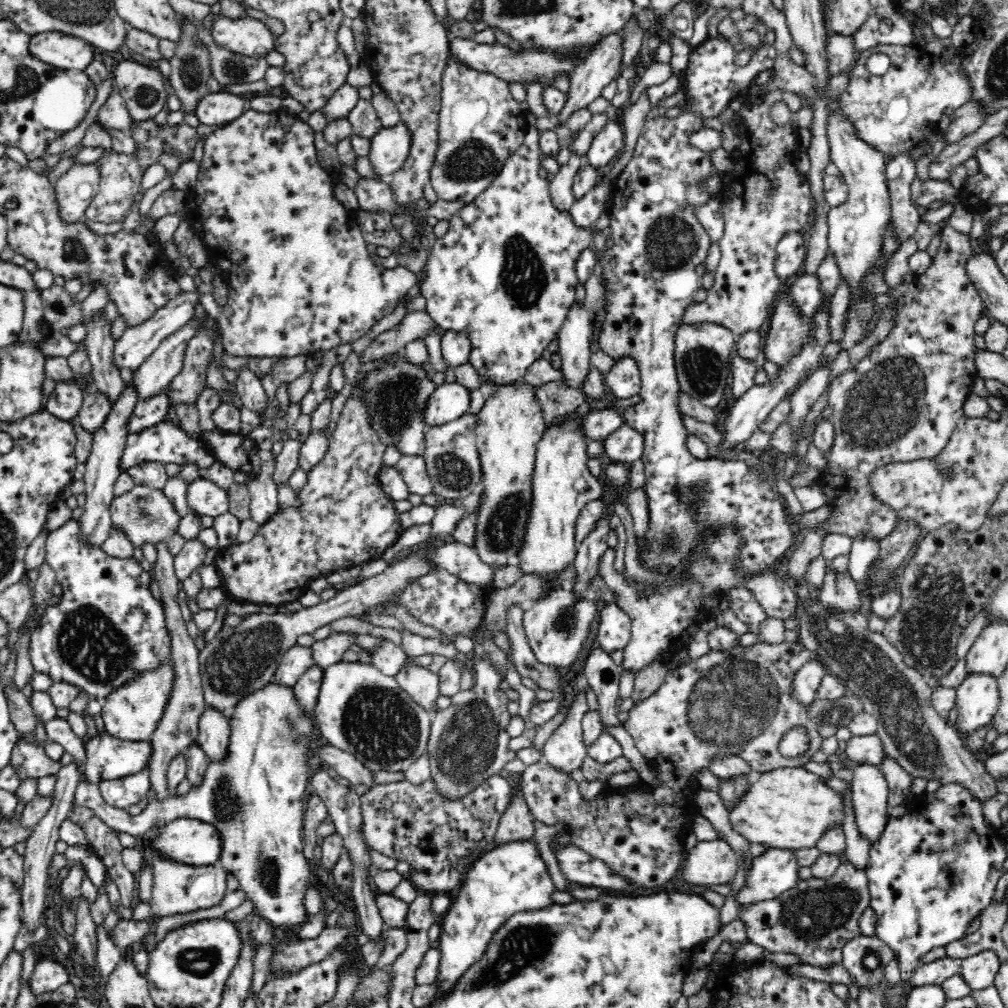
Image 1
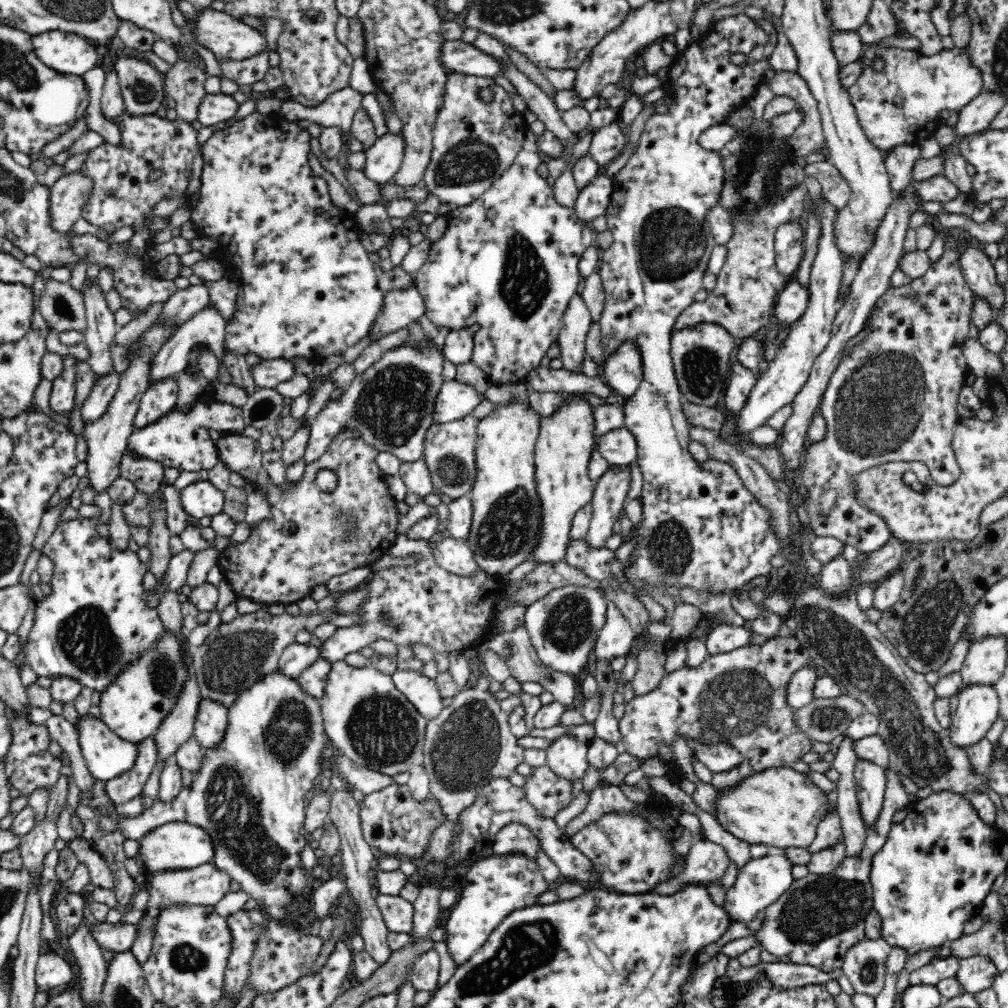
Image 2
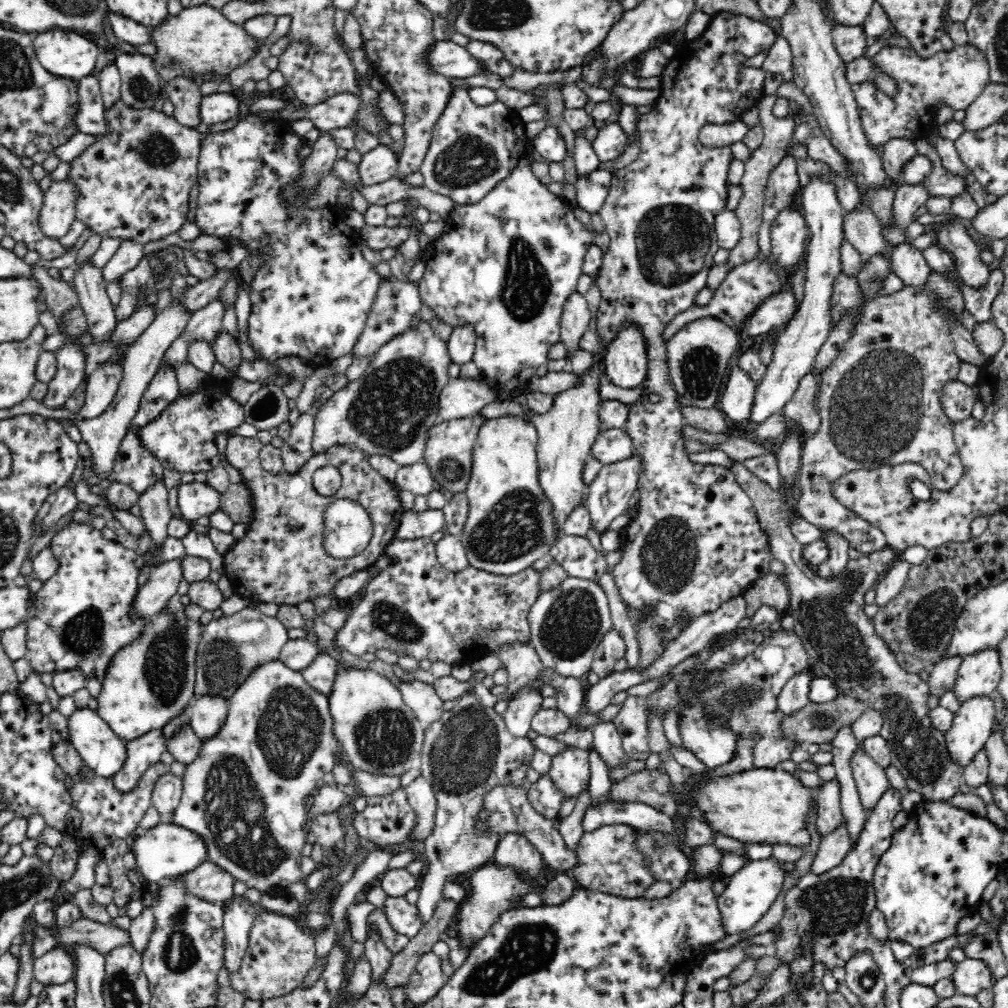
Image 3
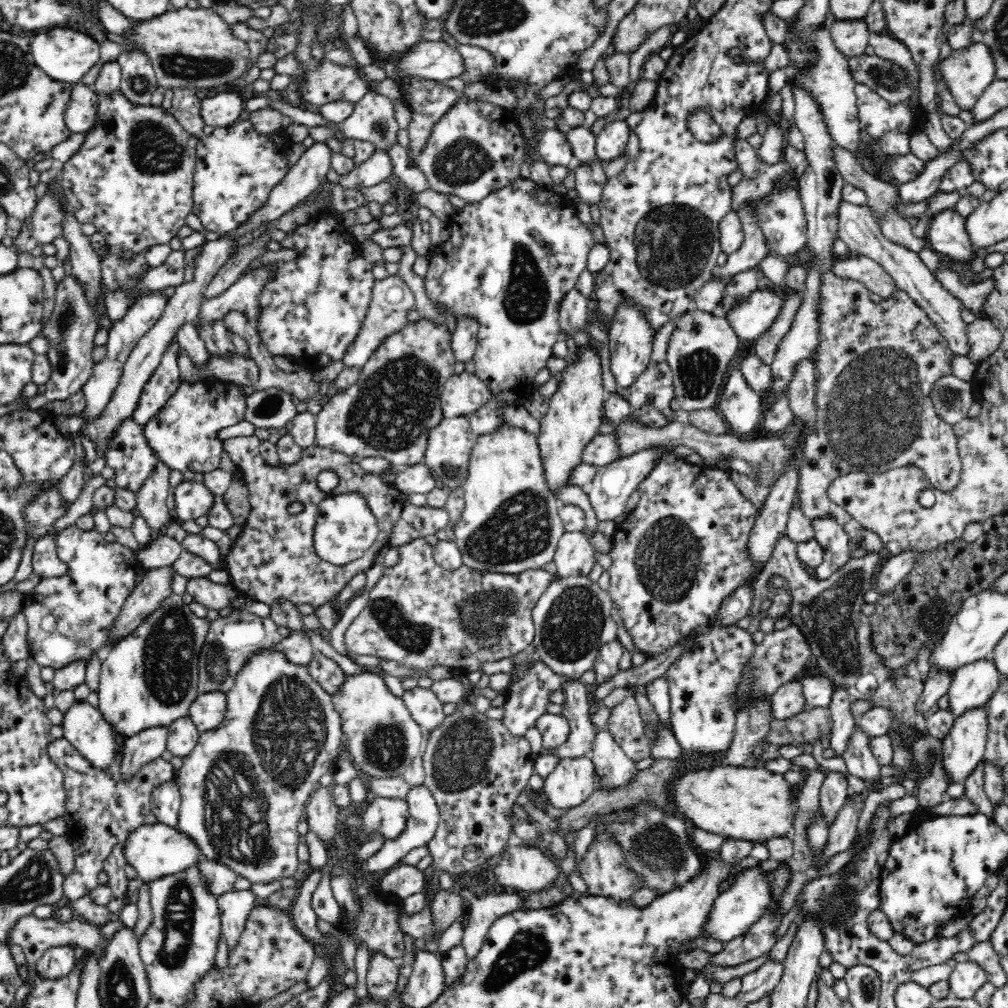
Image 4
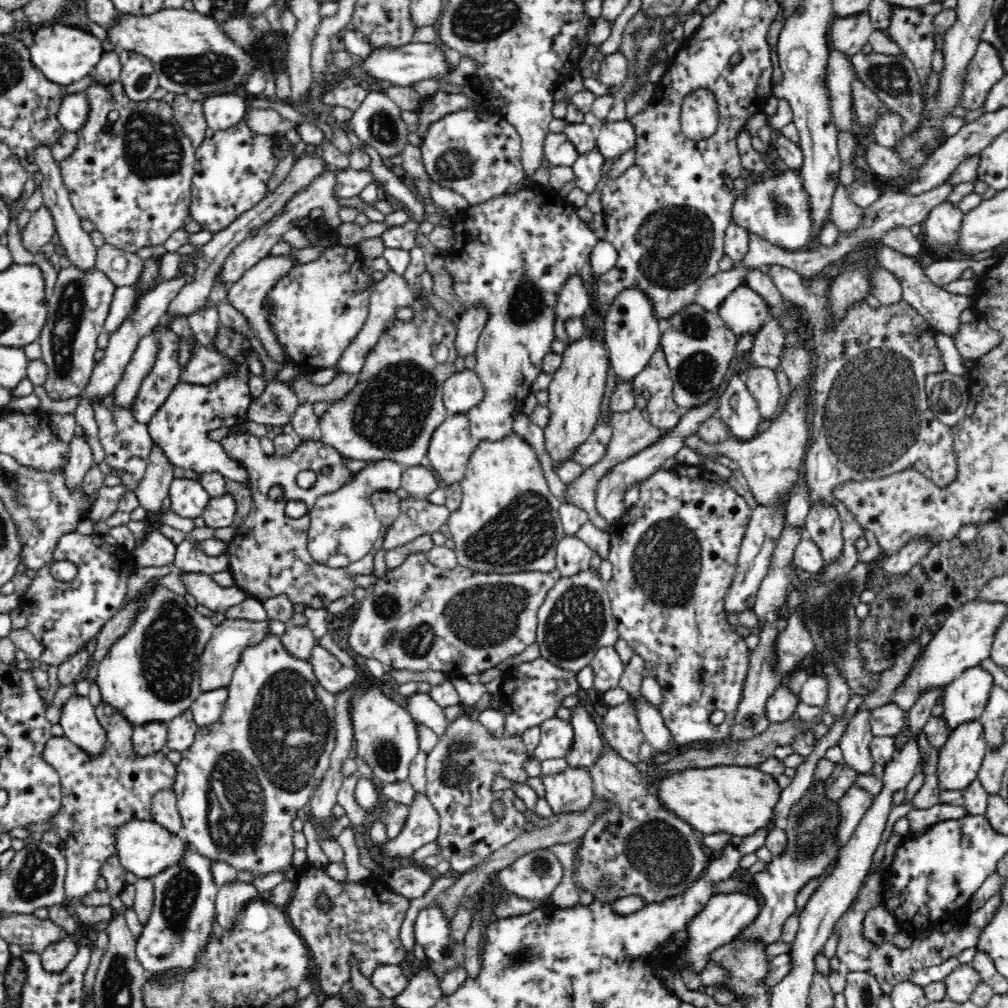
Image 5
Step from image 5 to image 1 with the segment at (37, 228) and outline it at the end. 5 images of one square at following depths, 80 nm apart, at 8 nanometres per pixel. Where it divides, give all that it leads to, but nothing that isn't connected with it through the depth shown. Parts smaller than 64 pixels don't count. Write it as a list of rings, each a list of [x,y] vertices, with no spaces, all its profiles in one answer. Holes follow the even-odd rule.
[[[94,163],[72,165],[53,182],[58,215],[66,224],[77,223],[99,190],[100,171]]]

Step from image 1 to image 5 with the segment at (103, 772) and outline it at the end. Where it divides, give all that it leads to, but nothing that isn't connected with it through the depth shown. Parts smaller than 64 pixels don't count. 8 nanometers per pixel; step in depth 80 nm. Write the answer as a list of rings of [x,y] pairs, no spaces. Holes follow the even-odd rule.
[[[72,694],[60,708],[59,724],[64,736],[89,754],[98,754],[106,744],[106,731],[96,719],[88,696]]]

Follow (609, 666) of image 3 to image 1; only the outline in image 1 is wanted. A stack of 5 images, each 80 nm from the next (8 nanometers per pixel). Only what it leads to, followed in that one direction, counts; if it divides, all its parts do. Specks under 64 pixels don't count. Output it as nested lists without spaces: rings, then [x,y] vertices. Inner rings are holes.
[[[606,604],[600,610],[596,645],[610,654],[624,650],[632,634],[632,623],[628,614],[617,605]]]

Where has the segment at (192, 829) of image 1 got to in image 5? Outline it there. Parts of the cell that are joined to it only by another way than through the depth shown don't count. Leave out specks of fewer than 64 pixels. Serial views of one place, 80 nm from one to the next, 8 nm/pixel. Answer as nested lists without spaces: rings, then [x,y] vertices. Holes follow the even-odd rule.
[[[149,819],[130,820],[122,826],[118,826],[117,829],[114,828],[112,835],[114,835],[115,855],[118,857],[118,861],[128,872],[133,872],[138,879],[151,879],[158,872],[176,864],[182,858],[186,843],[184,838]]]

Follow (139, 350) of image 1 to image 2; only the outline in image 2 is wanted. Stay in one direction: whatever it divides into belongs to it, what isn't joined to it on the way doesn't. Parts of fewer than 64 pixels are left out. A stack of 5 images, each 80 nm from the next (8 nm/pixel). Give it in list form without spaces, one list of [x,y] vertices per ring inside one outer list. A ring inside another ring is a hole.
[[[206,281],[198,285],[190,285],[186,289],[177,289],[165,302],[162,314],[159,318],[167,322],[186,322],[196,312],[204,310],[210,303],[210,289],[205,284]]]

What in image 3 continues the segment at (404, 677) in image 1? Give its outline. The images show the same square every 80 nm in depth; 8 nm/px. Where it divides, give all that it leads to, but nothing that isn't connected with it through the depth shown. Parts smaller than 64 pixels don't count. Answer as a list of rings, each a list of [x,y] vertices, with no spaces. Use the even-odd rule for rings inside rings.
[[[420,680],[406,684],[400,681],[399,691],[404,702],[426,726],[434,724],[443,713],[442,699],[436,694],[436,689],[430,684],[424,684]]]

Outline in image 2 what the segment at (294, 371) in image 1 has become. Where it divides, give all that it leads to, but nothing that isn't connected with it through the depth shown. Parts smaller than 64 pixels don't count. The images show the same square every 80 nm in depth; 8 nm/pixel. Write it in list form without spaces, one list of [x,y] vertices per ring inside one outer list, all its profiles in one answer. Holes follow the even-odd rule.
[[[279,358],[261,360],[259,363],[249,366],[250,378],[254,379],[257,388],[276,388],[280,382],[286,382],[294,376],[294,366],[290,361]]]

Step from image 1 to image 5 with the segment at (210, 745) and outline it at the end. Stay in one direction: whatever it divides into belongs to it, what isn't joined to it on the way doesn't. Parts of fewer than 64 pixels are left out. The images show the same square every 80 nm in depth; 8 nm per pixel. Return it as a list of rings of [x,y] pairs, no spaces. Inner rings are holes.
[[[227,687],[203,692],[191,705],[193,719],[198,726],[206,726],[216,722],[222,716],[228,698]]]

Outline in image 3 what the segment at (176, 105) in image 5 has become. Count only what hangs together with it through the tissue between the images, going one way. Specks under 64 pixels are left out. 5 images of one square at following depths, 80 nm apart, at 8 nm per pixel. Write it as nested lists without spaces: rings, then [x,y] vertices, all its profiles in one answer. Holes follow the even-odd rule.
[[[178,78],[164,85],[163,93],[168,93],[174,107],[173,118],[184,127],[197,130],[201,122],[200,105],[202,94],[200,85],[193,80]]]

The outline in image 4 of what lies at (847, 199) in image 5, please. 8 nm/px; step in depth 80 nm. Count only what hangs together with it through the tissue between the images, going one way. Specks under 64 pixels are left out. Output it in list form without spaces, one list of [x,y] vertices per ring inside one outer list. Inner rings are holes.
[[[840,202],[838,208],[837,236],[846,244],[849,255],[859,255],[875,260],[895,280],[897,288],[906,292],[914,303],[928,315],[928,319],[934,323],[940,335],[948,342],[955,354],[968,354],[967,327],[960,316],[963,308],[962,301],[954,296],[935,277],[935,274],[922,262],[918,253],[908,250],[898,244],[894,244],[882,235],[881,226],[874,221],[871,209],[854,205],[850,202]]]

